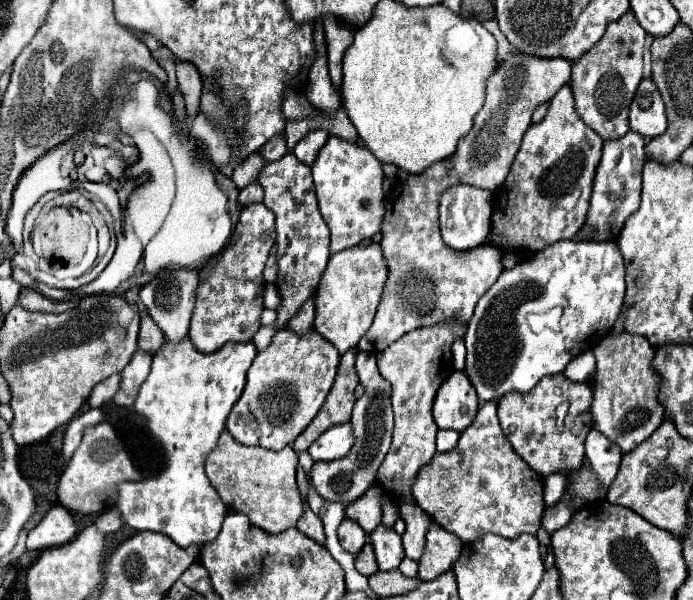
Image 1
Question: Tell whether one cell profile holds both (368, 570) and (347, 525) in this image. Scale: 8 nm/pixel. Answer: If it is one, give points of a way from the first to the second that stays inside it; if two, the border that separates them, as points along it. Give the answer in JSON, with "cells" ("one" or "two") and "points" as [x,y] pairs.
{"cells":"two","points":[[355,557],[360,553],[360,550],[362,550],[364,544],[368,540]]}

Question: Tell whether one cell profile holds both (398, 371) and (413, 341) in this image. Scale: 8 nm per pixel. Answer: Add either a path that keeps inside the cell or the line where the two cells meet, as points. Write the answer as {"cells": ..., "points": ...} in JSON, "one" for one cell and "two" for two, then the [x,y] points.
{"cells":"one","points":[[406,358]]}

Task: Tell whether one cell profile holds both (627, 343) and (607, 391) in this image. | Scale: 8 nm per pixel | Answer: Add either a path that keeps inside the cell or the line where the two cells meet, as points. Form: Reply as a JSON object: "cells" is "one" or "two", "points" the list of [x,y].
{"cells":"one","points":[[623,358]]}

